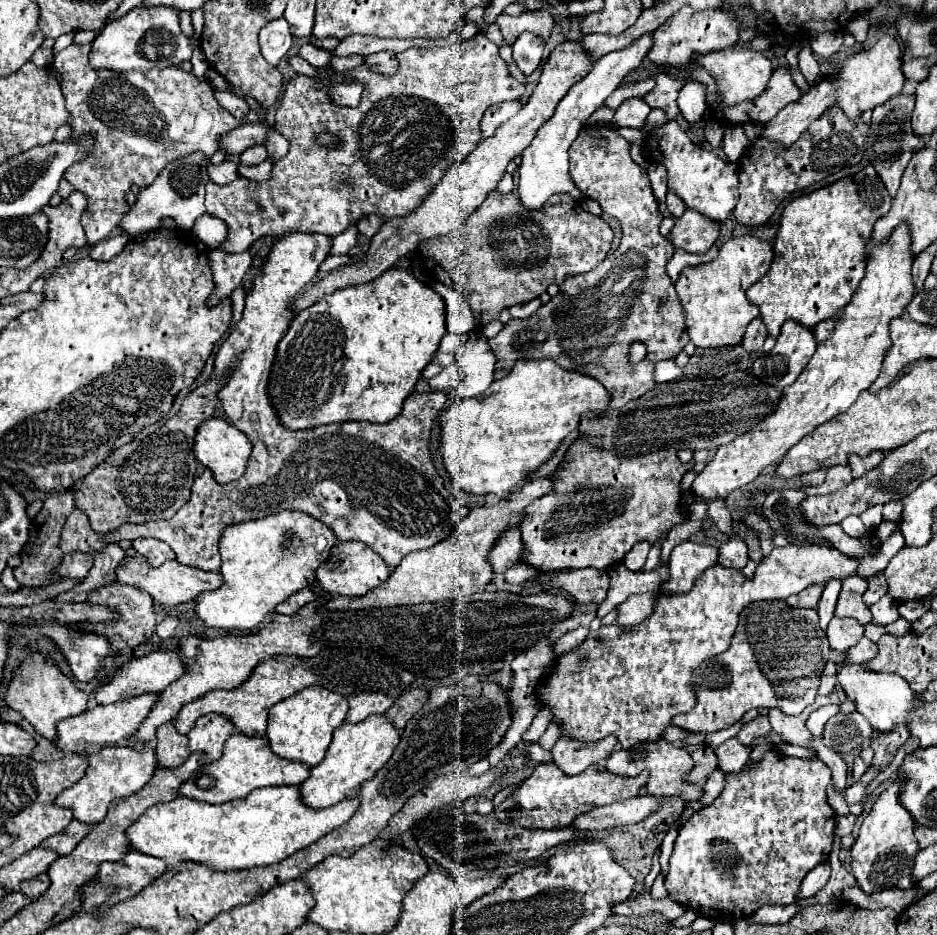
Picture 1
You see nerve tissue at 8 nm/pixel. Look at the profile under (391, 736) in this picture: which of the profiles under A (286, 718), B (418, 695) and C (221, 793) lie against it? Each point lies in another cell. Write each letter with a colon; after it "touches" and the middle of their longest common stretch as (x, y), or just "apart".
A: touches (328, 746)
B: touches (391, 723)
C: touches (307, 777)

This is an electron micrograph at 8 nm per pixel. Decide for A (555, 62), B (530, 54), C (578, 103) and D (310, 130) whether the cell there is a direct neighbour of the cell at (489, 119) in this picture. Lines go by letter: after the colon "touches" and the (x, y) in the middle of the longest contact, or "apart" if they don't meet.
A: touches (503, 122)
B: apart
C: apart
D: touches (488, 108)

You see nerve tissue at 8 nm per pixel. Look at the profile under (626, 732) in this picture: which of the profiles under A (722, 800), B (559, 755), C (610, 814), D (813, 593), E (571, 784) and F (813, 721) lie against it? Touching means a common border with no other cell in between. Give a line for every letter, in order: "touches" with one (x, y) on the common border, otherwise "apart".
A: apart
B: touches (592, 741)
C: apart
D: touches (804, 588)
E: apart
F: apart

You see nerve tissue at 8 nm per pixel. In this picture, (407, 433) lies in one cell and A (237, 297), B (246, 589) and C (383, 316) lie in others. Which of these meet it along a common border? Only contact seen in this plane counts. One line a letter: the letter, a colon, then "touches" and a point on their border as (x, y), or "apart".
A: touches (242, 312)
B: touches (268, 516)
C: touches (320, 424)

